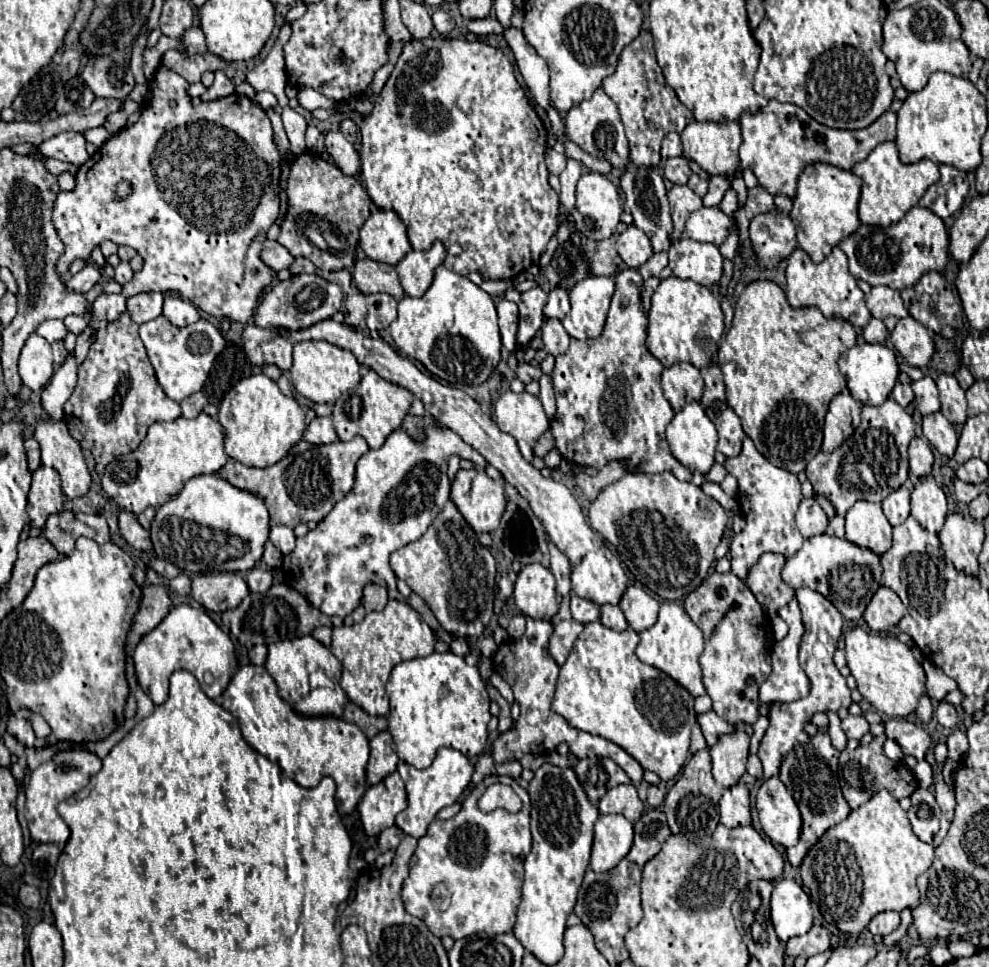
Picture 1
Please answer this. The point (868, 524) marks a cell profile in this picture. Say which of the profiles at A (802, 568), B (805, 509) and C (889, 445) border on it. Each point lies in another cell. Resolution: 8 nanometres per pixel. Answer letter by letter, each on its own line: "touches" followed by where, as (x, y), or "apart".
A: touches (862, 547)
B: apart
C: touches (859, 501)

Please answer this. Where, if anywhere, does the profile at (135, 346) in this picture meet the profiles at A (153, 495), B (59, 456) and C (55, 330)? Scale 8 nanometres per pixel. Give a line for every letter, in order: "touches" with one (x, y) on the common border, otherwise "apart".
A: touches (140, 442)
B: touches (72, 436)
C: apart

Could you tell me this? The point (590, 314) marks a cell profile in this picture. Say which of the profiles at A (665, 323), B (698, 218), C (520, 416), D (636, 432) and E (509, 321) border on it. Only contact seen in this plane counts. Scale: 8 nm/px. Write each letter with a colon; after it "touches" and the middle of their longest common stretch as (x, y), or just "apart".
A: apart
B: apart
C: apart
D: touches (605, 319)
E: apart

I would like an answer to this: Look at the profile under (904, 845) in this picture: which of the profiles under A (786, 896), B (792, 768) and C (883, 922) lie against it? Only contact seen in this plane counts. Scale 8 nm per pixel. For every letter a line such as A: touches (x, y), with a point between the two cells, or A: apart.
A: touches (808, 895)
B: touches (821, 835)
C: touches (882, 912)

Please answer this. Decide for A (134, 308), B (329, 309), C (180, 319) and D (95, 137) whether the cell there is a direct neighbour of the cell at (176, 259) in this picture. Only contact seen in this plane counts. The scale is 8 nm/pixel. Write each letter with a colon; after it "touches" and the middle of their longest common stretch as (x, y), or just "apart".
A: touches (146, 291)
B: touches (260, 297)
C: touches (183, 298)
D: touches (106, 140)

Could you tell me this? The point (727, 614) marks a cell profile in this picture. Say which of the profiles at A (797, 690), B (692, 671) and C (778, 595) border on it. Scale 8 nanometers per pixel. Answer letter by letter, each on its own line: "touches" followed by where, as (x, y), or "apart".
A: touches (767, 675)
B: touches (703, 644)
C: touches (756, 600)

